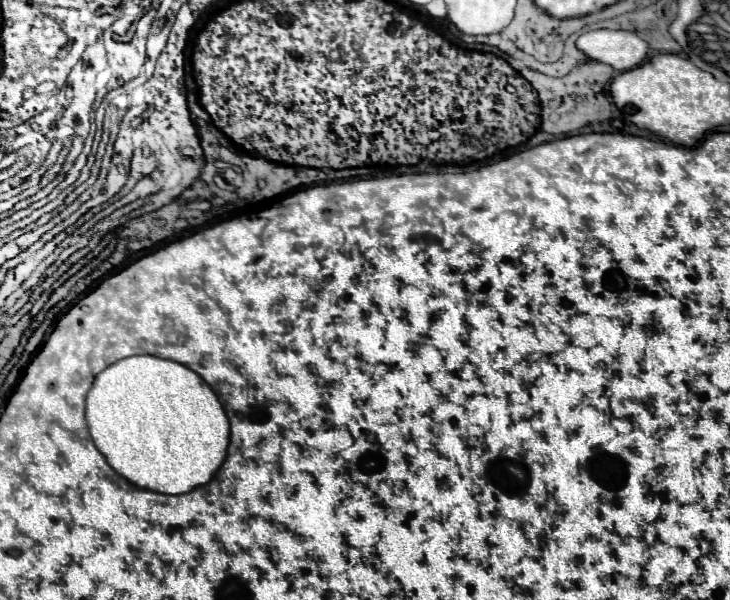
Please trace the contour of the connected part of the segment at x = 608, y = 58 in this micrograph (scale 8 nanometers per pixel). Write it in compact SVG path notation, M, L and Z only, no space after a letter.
M623 30L585 32L577 38L577 48L589 60L609 64L617 72L625 72L639 66L649 54L649 46L637 34Z

